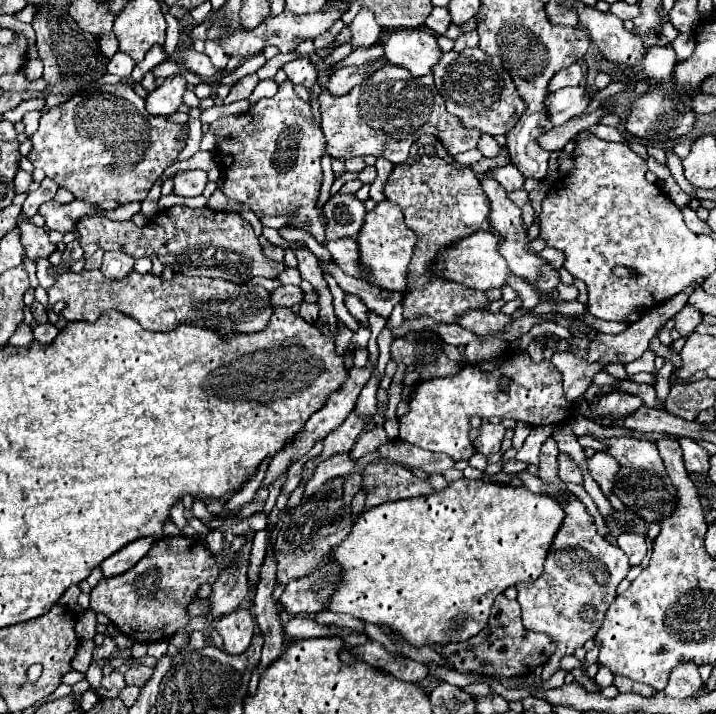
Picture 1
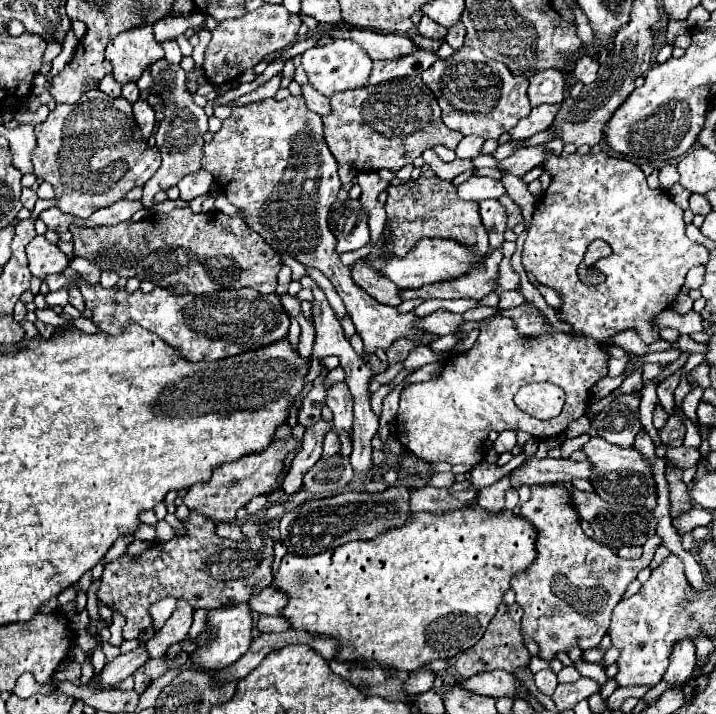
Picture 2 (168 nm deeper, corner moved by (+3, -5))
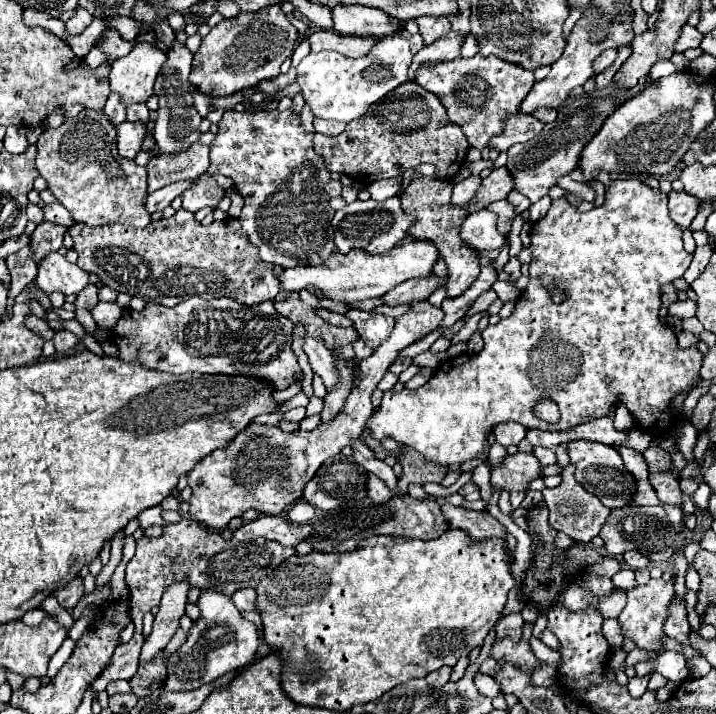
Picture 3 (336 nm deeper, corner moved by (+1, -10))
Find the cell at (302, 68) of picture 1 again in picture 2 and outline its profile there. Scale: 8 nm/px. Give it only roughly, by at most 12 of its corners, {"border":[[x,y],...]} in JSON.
{"border":[[302,86],[302,98],[312,112],[330,112],[328,98],[314,86]]}

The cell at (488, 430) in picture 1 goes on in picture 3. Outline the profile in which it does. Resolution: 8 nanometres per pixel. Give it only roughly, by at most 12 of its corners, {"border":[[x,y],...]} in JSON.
{"border":[[514,421],[494,427],[500,445],[518,445],[526,427]]}

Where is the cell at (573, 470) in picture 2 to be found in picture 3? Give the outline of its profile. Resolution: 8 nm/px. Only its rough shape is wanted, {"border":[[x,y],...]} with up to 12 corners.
{"border":[[532,453],[490,465],[490,483],[526,491],[542,465]]}

